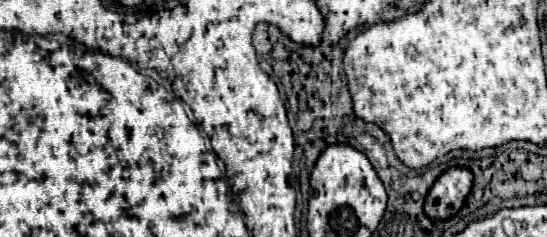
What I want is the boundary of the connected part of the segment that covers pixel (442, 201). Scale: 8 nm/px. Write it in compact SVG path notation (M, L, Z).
M448 169L428 191L424 213L430 219L450 219L464 205L470 189L472 173L468 169Z

